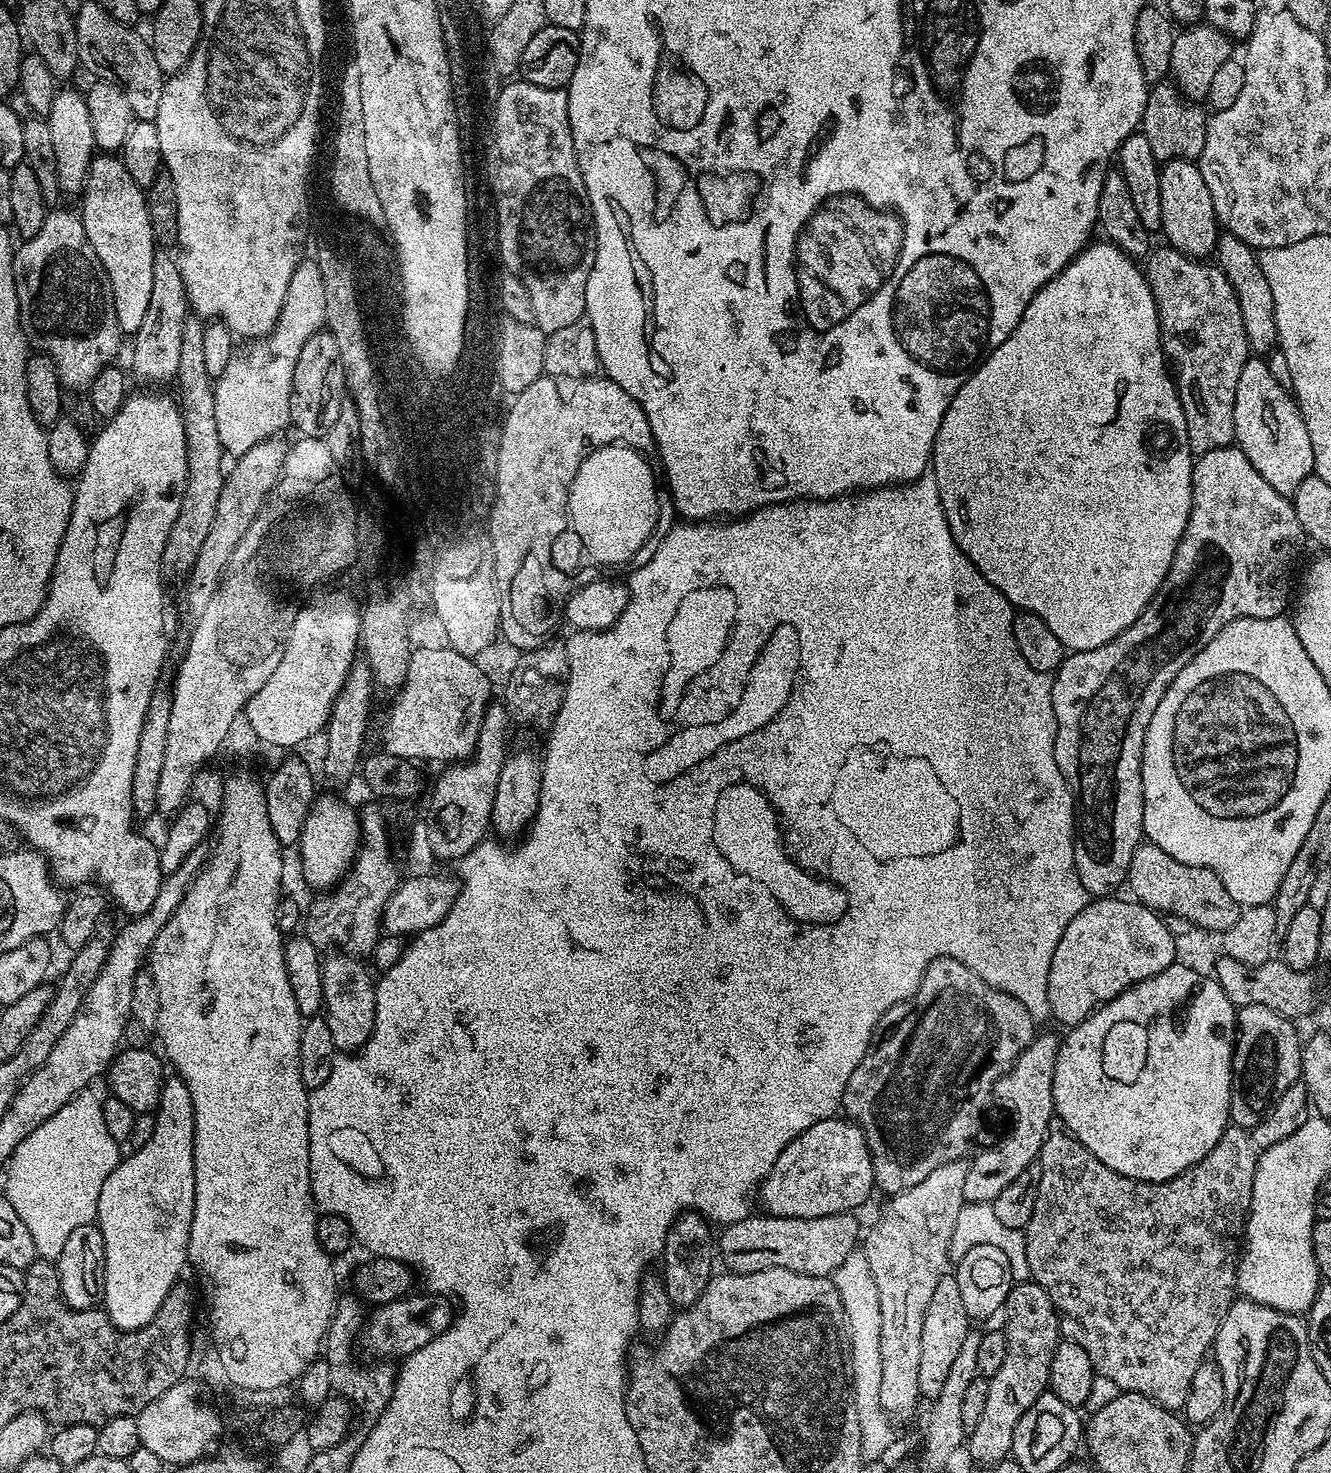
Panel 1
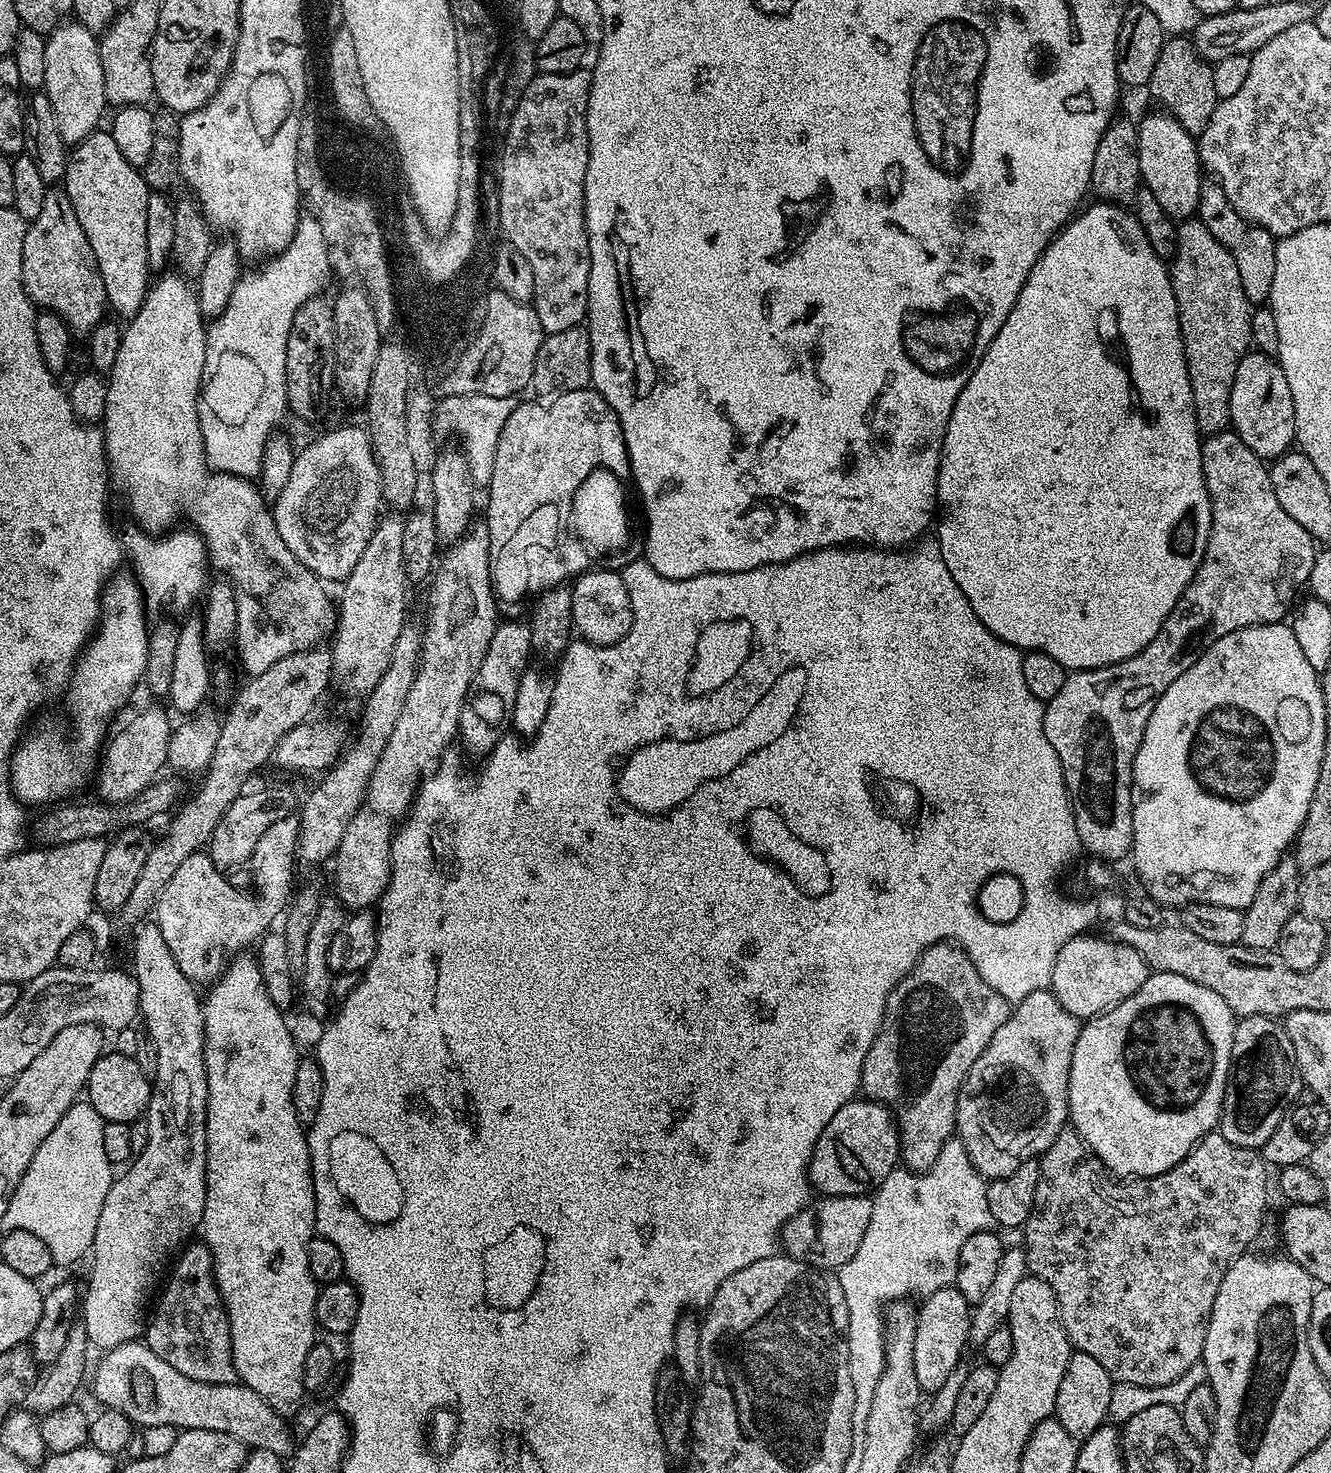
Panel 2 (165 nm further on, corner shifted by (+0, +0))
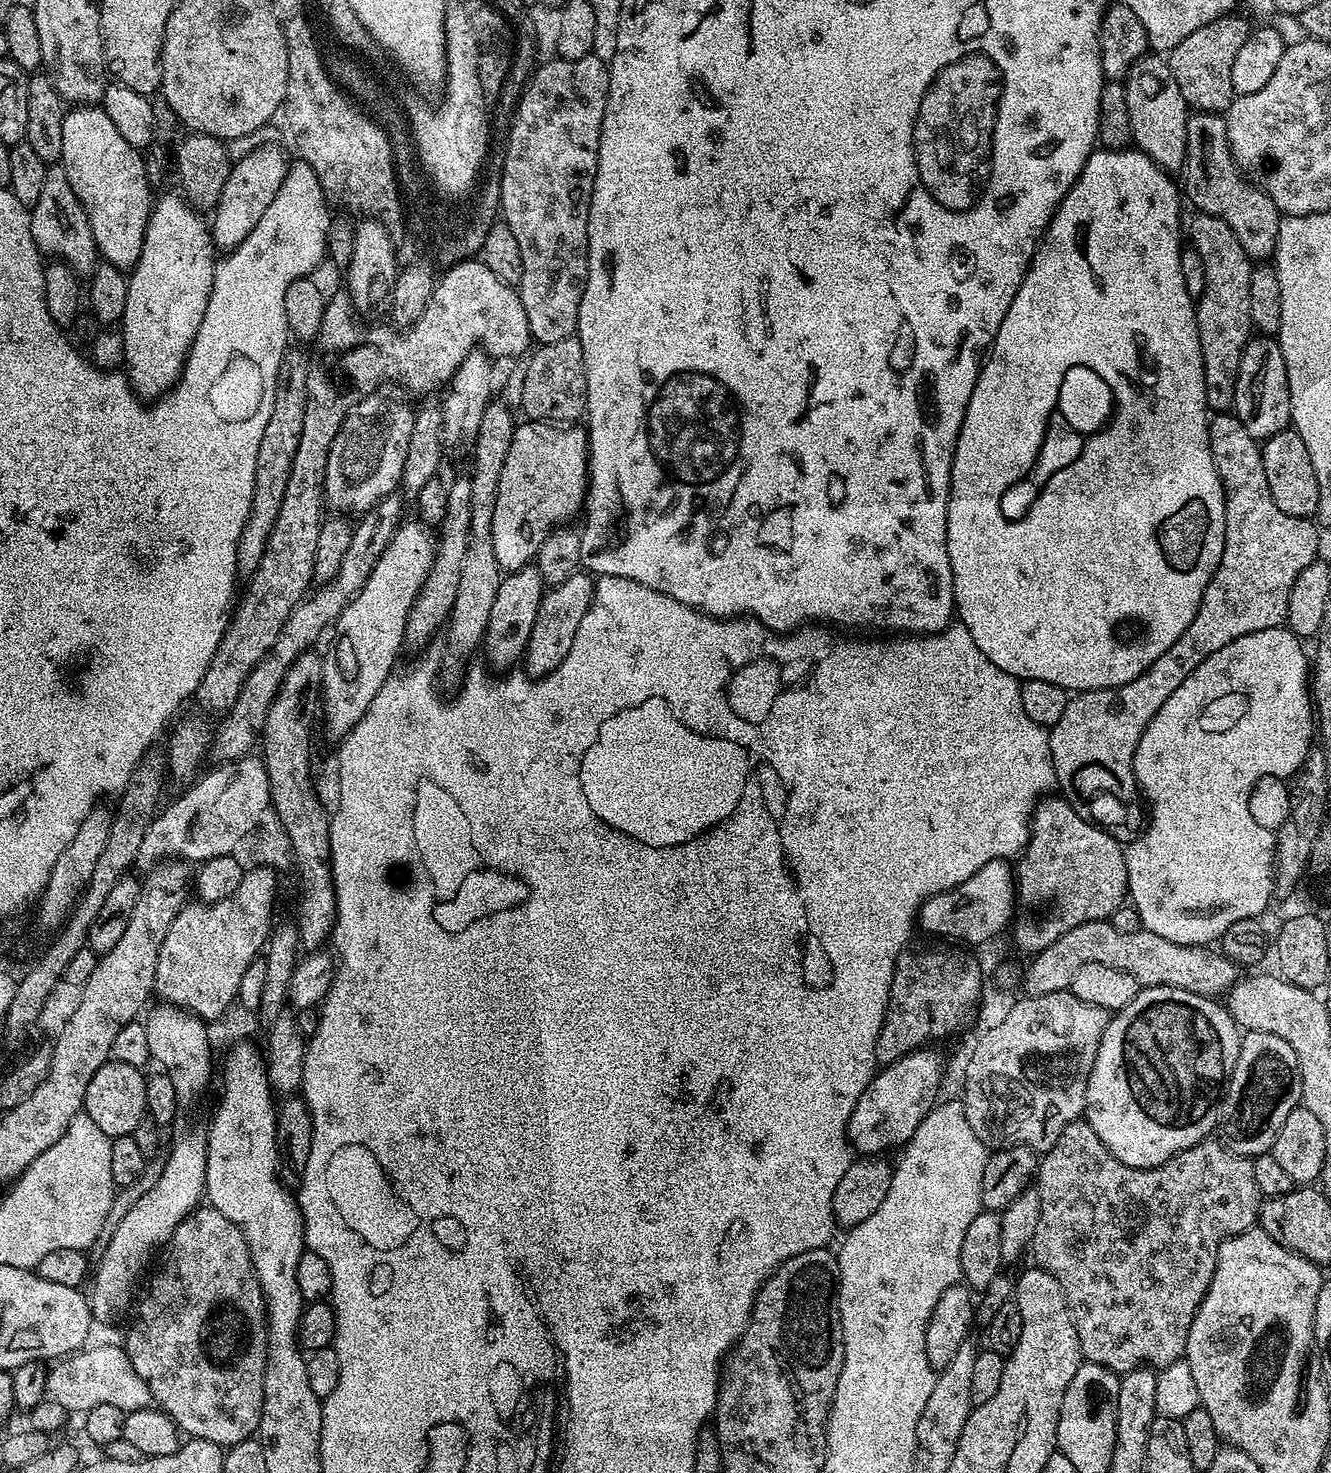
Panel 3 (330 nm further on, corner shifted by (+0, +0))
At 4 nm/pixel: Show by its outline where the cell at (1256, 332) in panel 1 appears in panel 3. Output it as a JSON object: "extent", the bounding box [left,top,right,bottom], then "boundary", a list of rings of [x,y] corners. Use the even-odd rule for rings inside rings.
{"extent":[1182,111,1282,262],"boundary":[[[1197,111],[1189,115],[1186,122],[1183,176],[1182,192],[1187,203],[1189,200],[1196,212],[1222,218],[1222,222],[1234,230],[1238,242],[1242,242],[1242,250],[1246,250],[1249,260],[1268,262],[1275,257],[1282,214],[1278,206],[1274,206],[1274,202],[1260,189],[1260,185],[1240,171],[1230,150],[1223,115]]]}

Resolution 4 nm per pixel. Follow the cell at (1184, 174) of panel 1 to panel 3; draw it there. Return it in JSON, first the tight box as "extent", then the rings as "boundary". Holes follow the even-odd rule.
{"extent":[1123,54,1190,174],"boundary":[[[1145,54],[1129,70],[1124,77],[1123,86],[1126,94],[1126,105],[1129,111],[1131,143],[1139,151],[1145,152],[1159,168],[1169,174],[1176,174],[1183,169],[1186,158],[1186,122],[1190,115],[1188,103],[1182,98],[1182,90],[1178,90],[1178,82],[1174,82],[1174,74],[1170,70],[1167,59],[1160,54]]]}

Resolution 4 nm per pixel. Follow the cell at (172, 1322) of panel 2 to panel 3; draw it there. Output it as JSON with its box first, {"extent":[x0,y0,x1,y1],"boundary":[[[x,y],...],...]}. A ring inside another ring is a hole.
{"extent":[122,1206,268,1450],"boundary":[[[198,1206],[188,1217],[174,1230],[174,1234],[168,1239],[166,1245],[168,1257],[160,1268],[160,1273],[152,1280],[148,1288],[148,1297],[140,1308],[140,1317],[128,1328],[128,1333],[122,1339],[124,1353],[130,1358],[134,1370],[138,1372],[138,1378],[146,1384],[150,1390],[153,1401],[158,1405],[159,1411],[164,1412],[185,1437],[193,1440],[205,1440],[214,1442],[227,1450],[233,1444],[243,1440],[251,1440],[257,1435],[262,1414],[262,1386],[264,1385],[264,1367],[266,1366],[266,1354],[268,1353],[268,1318],[264,1307],[264,1295],[260,1284],[256,1280],[256,1271],[252,1268],[250,1250],[246,1246],[246,1238],[226,1214],[222,1214],[217,1208],[211,1206]]]}

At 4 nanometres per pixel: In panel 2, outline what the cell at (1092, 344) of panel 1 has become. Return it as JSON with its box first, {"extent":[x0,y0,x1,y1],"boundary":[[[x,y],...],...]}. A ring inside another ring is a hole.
{"extent":[934,202,1212,670],"boundary":[[[1116,202],[1095,203],[1088,209],[1085,207],[1079,214],[1073,215],[1068,223],[1048,241],[1046,250],[1038,258],[1038,262],[1034,262],[1034,270],[1030,270],[1030,274],[1018,294],[1018,302],[1014,302],[1006,322],[1002,322],[1002,330],[998,330],[998,334],[994,334],[994,342],[990,342],[986,354],[982,354],[974,374],[970,374],[970,382],[966,382],[966,386],[962,386],[962,394],[958,394],[958,402],[954,402],[954,410],[950,414],[950,422],[946,426],[942,454],[940,455],[938,482],[936,483],[938,523],[935,525],[937,528],[934,540],[940,545],[942,562],[946,562],[946,570],[950,570],[954,582],[958,582],[958,590],[962,590],[962,594],[966,594],[970,606],[978,614],[980,621],[1000,640],[1004,640],[1007,644],[1013,644],[1014,647],[1021,650],[1050,654],[1050,658],[1054,658],[1054,662],[1058,662],[1065,670],[1110,666],[1131,656],[1136,656],[1143,650],[1156,637],[1158,630],[1162,630],[1162,622],[1166,622],[1166,618],[1182,598],[1186,586],[1194,578],[1204,557],[1206,542],[1210,538],[1212,529],[1212,499],[1206,490],[1206,478],[1202,474],[1202,450],[1200,449],[1202,433],[1196,425],[1194,398],[1188,377],[1188,363],[1184,357],[1182,330],[1178,322],[1178,302],[1174,298],[1169,265],[1158,254],[1154,254],[1154,246],[1150,246],[1150,238],[1146,238],[1146,230],[1142,230],[1142,226],[1136,221],[1136,217],[1131,211],[1123,212],[1120,209],[1121,205]]]}

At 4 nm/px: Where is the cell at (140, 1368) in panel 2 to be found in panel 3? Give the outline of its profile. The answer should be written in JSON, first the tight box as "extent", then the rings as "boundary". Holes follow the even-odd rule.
{"extent":[44,1343,154,1414],"boundary":[[[119,1343],[94,1344],[81,1348],[79,1352],[73,1352],[71,1356],[55,1361],[48,1368],[48,1381],[44,1387],[47,1399],[58,1402],[58,1406],[62,1406],[69,1414],[76,1414],[76,1412],[83,1414],[94,1410],[94,1406],[118,1406],[118,1410],[122,1410],[125,1414],[153,1407],[154,1401],[150,1390],[142,1382],[142,1378],[138,1378],[138,1372],[134,1370],[123,1347]]]}

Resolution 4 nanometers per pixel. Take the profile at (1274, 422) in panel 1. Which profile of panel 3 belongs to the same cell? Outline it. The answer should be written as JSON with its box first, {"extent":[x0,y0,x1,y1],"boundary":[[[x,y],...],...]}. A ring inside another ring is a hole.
{"extent":[1234,334,1291,442],"boundary":[[[1260,334],[1249,339],[1244,347],[1236,379],[1234,415],[1258,442],[1269,440],[1274,434],[1285,431],[1291,425],[1290,390],[1279,339],[1268,334]]]}

